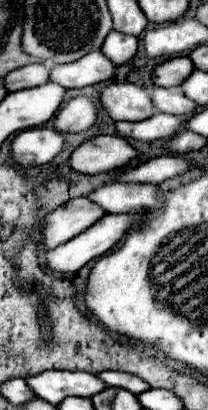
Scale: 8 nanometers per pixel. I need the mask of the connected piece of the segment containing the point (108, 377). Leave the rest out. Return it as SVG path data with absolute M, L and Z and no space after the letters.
M100 372L96 374L106 386L114 386L114 388L124 388L132 394L140 394L144 390L148 390L148 386L142 382L142 378L132 376L128 372Z

